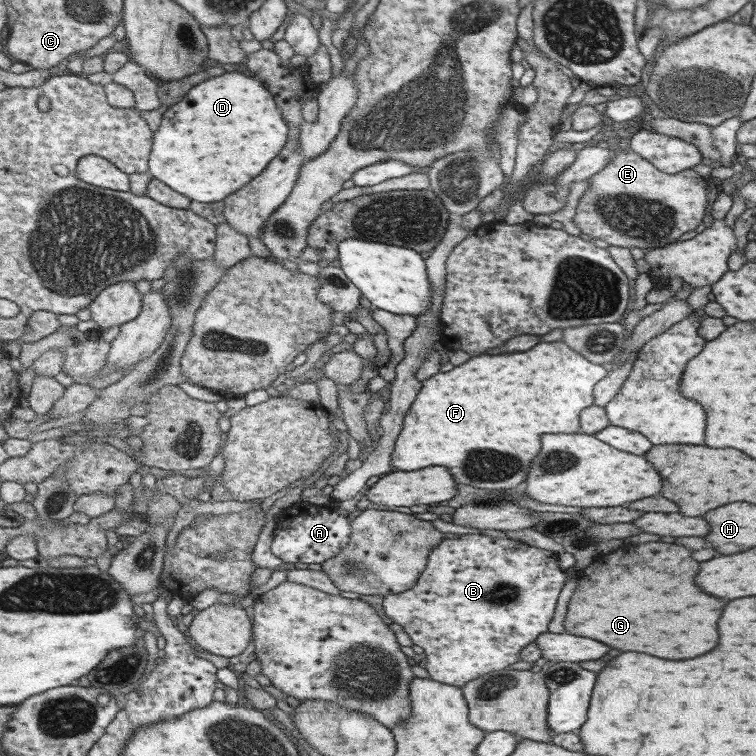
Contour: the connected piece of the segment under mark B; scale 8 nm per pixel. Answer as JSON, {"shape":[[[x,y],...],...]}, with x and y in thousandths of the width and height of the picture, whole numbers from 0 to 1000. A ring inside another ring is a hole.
{"shape":[[[635,705],[606,708],[586,714],[569,729],[569,743],[548,775],[528,786],[509,787],[504,804],[512,817],[533,831],[545,852],[560,858],[565,873],[561,885],[567,898],[611,909],[626,897],[684,876],[687,860],[724,833],[747,766],[737,741],[731,735],[724,738],[721,726],[669,710],[646,710]]]}

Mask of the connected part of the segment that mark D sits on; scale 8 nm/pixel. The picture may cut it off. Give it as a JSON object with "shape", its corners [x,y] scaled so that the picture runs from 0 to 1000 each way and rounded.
{"shape":[[[298,95],[255,114],[237,135],[214,149],[214,160],[204,175],[204,196],[198,206],[198,225],[205,237],[218,241],[226,251],[247,259],[251,266],[276,269],[294,266],[308,251],[324,246],[369,204],[380,185],[380,167],[358,124],[337,102],[316,95]]]}

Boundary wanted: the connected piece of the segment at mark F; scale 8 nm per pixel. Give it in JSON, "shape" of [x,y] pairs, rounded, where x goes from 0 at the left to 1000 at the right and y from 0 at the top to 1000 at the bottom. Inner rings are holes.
{"shape":[[[716,452],[710,458],[705,458],[697,466],[681,466],[681,468],[663,468],[663,471],[628,471],[620,474],[618,479],[602,484],[594,492],[578,492],[575,497],[560,503],[557,516],[552,519],[549,532],[544,534],[544,540],[538,542],[538,548],[533,549],[530,567],[528,575],[521,582],[520,598],[516,602],[516,615],[525,623],[549,623],[562,619],[562,616],[589,616],[597,630],[602,630],[603,640],[614,640],[626,646],[640,647],[644,651],[684,648],[694,635],[694,627],[700,622],[702,608],[710,603],[713,598],[713,577],[716,574],[758,574],[766,566],[766,545],[776,537],[784,534],[784,524],[782,516],[787,511],[787,505],[792,505],[800,497],[800,489],[795,484],[790,484],[786,479],[774,476],[769,468],[758,466],[755,460],[750,460],[745,452]]]}

